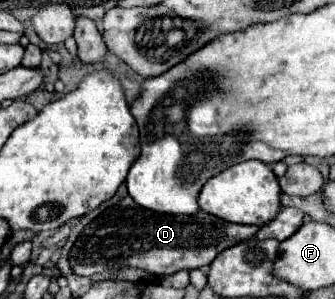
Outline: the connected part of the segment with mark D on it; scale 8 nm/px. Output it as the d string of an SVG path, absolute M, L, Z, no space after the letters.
M130 196L122 198L116 206L106 208L98 218L94 218L78 236L70 250L70 268L76 276L92 276L102 274L116 268L140 268L156 276L176 274L180 270L196 270L202 266L208 266L216 254L222 250L234 246L236 242L248 240L258 232L258 226L244 226L244 224L230 224L226 220L220 220L204 210L198 210L198 214L158 214L152 210L146 210L138 206Z

